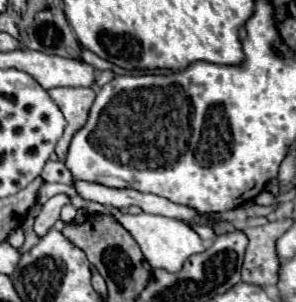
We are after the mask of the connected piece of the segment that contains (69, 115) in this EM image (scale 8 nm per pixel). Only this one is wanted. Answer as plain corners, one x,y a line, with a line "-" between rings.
52,88
50,96
62,108
62,114
68,120
66,132
62,134
62,138
56,144
56,154
64,162
72,136
88,120
88,112
90,112
90,106
96,98
96,92
94,92
94,88

